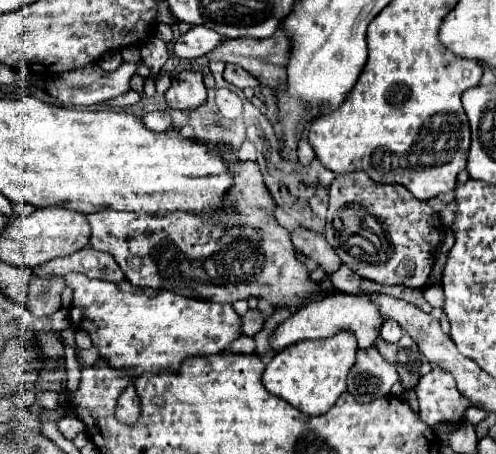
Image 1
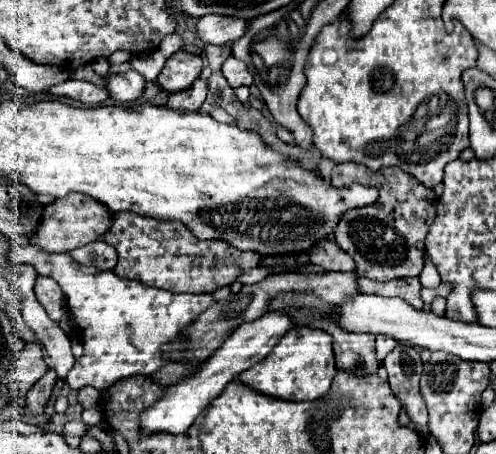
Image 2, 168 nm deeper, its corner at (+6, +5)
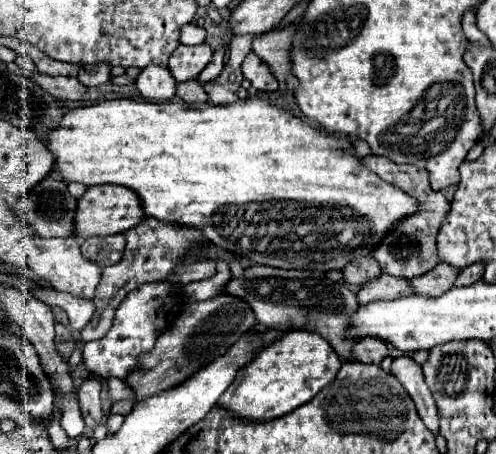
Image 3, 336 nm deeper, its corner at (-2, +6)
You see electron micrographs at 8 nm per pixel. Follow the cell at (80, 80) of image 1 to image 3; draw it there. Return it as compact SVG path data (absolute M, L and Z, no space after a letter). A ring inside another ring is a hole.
M148 65L142 69L142 73L136 79L138 91L146 99L154 101L170 101L176 97L176 79L172 79L172 73L168 67L160 65Z

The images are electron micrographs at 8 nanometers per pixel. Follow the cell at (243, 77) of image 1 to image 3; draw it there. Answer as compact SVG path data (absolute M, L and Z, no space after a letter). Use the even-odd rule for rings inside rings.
M250 53L244 59L242 73L256 91L268 91L268 93L278 91L278 81L276 81L274 73L270 73L268 65L264 65L264 61L260 61L260 57L256 57L254 53Z

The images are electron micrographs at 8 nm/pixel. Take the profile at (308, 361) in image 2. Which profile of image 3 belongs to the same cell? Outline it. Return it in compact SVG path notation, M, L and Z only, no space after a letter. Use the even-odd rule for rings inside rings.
M290 331L262 349L252 363L244 365L244 369L236 375L236 381L228 387L228 393L224 393L216 405L226 409L230 417L244 421L262 423L276 419L304 405L322 387L334 381L340 365L340 357L322 335L312 331Z

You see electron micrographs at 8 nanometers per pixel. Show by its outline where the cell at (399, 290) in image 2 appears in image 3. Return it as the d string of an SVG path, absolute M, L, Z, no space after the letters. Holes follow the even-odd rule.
M436 265L436 269L428 271L424 277L412 279L412 287L418 295L438 297L454 287L454 281L458 275L460 275L460 269L452 269L452 265Z

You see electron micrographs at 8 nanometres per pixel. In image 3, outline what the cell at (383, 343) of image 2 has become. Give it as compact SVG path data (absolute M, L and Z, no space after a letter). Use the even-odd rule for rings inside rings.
M362 339L356 345L352 345L352 359L360 363L374 363L380 365L382 357L388 355L388 347L384 341L376 339Z

